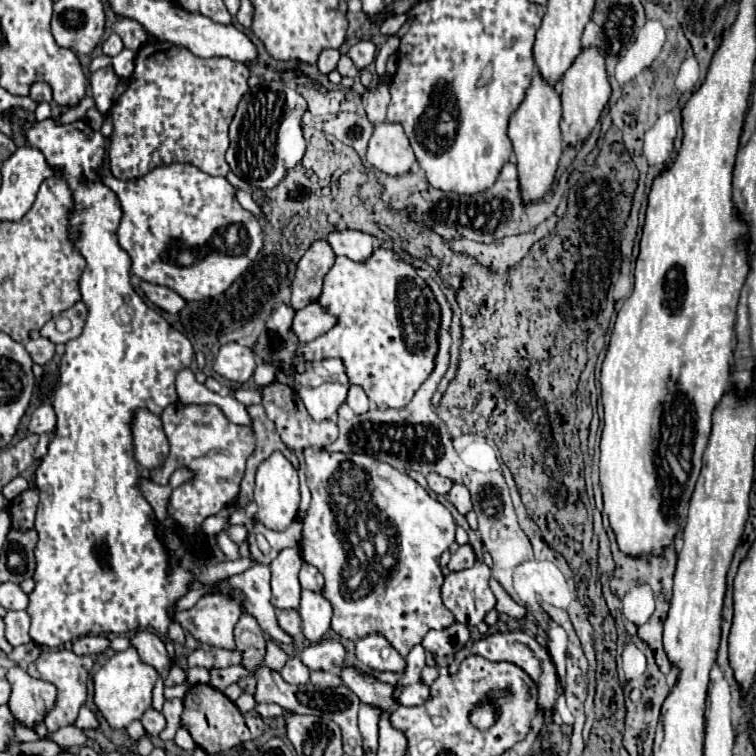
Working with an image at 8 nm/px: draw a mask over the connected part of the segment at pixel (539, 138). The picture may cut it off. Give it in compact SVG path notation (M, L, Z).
M535 74L523 104L517 108L517 112L509 122L509 140L513 144L515 164L519 170L519 190L521 190L523 204L541 200L549 192L555 180L557 164L563 152L559 122L561 122L561 100L557 92L553 86L545 84L545 80L541 80L539 74Z

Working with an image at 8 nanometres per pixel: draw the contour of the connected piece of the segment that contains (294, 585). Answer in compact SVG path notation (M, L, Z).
M285 548L269 564L271 568L271 604L275 608L299 608L301 584L297 580L301 568L301 552L297 548Z

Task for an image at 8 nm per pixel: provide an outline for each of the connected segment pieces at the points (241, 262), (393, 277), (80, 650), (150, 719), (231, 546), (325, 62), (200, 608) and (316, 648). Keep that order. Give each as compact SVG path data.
M169 164L169 166L159 166L151 172L147 172L145 176L141 178L135 178L135 180L117 180L113 176L105 178L105 184L119 196L121 200L121 208L123 208L123 218L121 218L121 224L117 228L117 236L119 236L119 244L123 250L129 252L133 264L131 264L131 272L135 276L139 276L141 280L145 282L153 282L153 284L161 284L161 286L167 286L171 290L175 290L181 298L185 300L203 300L203 298L213 298L213 296L219 296L221 292L225 292L245 270L247 266L255 260L255 256L259 254L261 246L263 246L263 234L261 234L261 226L257 222L257 218L247 212L245 208L241 208L241 204L237 202L235 198L235 190L233 186L223 178L223 176L211 176L211 174L205 174L201 172L197 166L193 164Z
M377 248L373 256L361 264L345 256L337 256L333 268L325 276L319 302L325 304L329 312L337 312L339 322L327 334L299 348L299 358L295 358L297 370L303 372L301 358L321 360L325 356L337 356L345 362L349 384L361 386L377 408L385 410L405 406L413 398L413 392L425 382L425 378L433 370L433 356L437 352L439 304L435 302L435 296L425 284L425 280L417 276L411 264L405 264L399 256L395 256L395 252L385 248Z
M83 636L73 642L73 652L77 656L95 656L109 648L107 636Z
M149 708L149 710L141 716L141 722L143 722L147 734L151 734L151 736L157 736L157 734L161 732L161 728L165 728L165 718L161 716L161 712L157 712L157 710L153 710L153 708Z
M219 532L215 538L217 538L217 544L221 546L221 550L225 552L225 556L229 560L237 560L239 558L239 546L227 536L227 532Z
M323 50L321 54L319 54L319 58L317 58L317 68L319 68L319 72L323 72L323 74L329 74L331 70L335 70L335 66L337 66L337 60L339 60L339 50Z
M221 594L203 596L193 608L175 612L175 620L191 632L195 640L207 646L233 650L233 626L241 616L241 608L235 600Z
M321 640L317 644L307 646L301 652L301 662L309 670L325 670L325 672L329 672L333 668L341 668L343 658L345 658L345 648L337 640Z

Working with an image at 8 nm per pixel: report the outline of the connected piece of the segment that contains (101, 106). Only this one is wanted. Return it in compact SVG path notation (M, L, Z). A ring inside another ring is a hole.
M105 66L105 68L97 70L97 72L93 72L89 86L91 86L91 96L95 98L97 110L101 114L105 114L111 108L117 82L119 82L119 76L113 72L111 66Z

